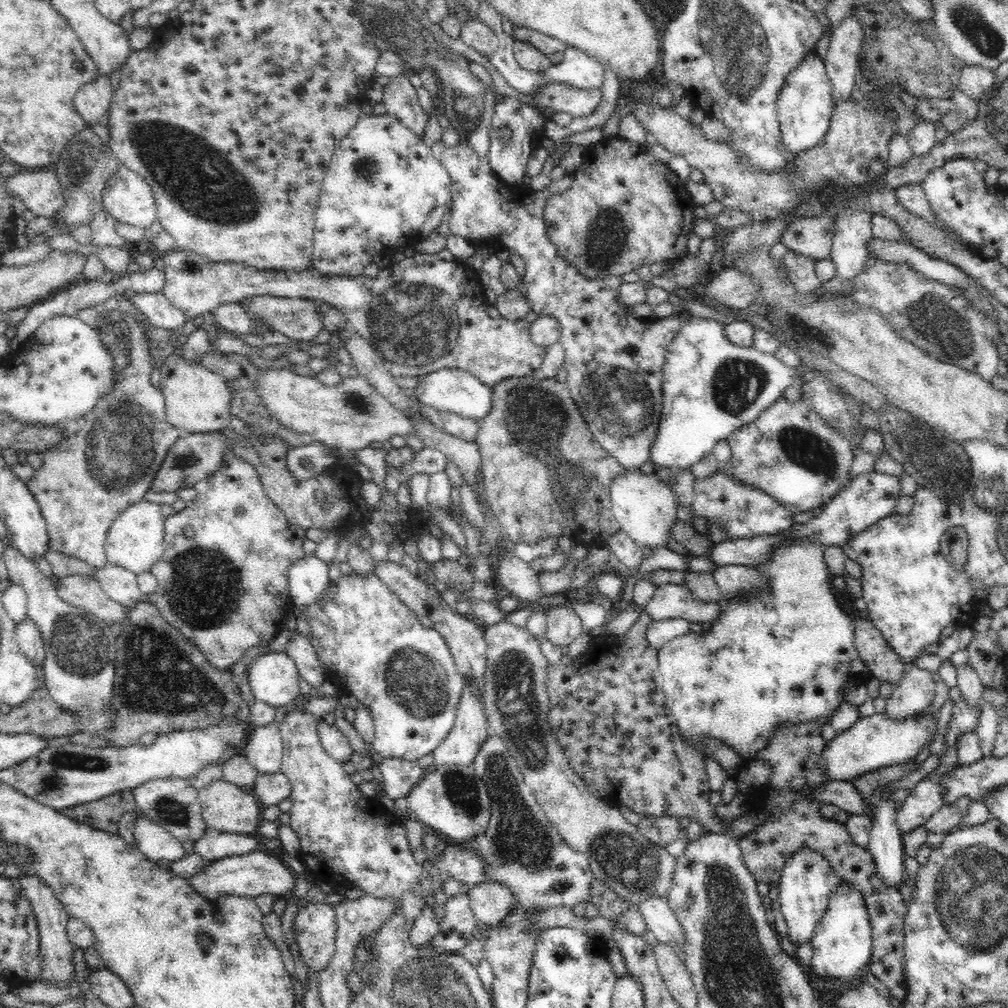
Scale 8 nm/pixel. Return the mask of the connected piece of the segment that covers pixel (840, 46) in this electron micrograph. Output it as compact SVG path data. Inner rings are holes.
M850 12L831 34L830 49L822 60L831 81L832 96L835 100L848 100L860 68L858 53L864 41L860 15Z

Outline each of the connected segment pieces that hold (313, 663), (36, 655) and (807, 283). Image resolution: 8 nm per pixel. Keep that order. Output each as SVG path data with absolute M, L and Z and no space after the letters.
M292 632L292 637L287 641L284 653L295 661L300 676L312 687L319 688L326 681L328 674L324 673L323 665L318 659L314 645L308 637L300 632Z
M29 616L24 618L20 624L16 624L15 639L16 643L18 643L20 653L22 653L32 665L43 669L46 659L46 645L40 629Z
M788 250L783 257L783 264L789 281L798 294L812 294L821 287L817 277L813 258Z

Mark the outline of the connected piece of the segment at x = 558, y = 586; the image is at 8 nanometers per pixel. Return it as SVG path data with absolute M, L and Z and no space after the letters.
M574 544L571 548L568 561L560 570L556 572L544 572L538 575L539 584L544 596L564 593L572 587L574 566L578 564L578 560L582 560L582 558L588 555L589 550L587 548L576 548L576 544Z

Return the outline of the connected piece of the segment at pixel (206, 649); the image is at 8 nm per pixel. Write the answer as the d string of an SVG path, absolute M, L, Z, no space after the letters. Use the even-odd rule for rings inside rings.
M231 452L224 456L224 461L219 470L212 474L207 479L209 484L208 491L204 494L198 494L196 498L185 504L183 510L175 513L174 516L169 516L165 520L165 550L163 556L158 560L151 569L151 573L157 579L157 590L155 594L158 596L156 606L159 608L161 615L186 639L192 644L195 644L200 649L200 653L208 659L208 664L218 671L229 671L232 667L240 661L245 655L248 648L252 646L265 646L280 632L282 622L286 612L293 610L291 603L291 594L289 593L289 576L288 571L298 560L301 560L306 555L303 550L303 543L307 539L306 530L304 528L293 526L290 521L284 517L282 509L278 508L266 494L263 484L259 479L259 475L255 468L249 466L247 462L243 462L237 456L232 455ZM189 526L196 531L194 538L187 539L183 536L185 527Z

